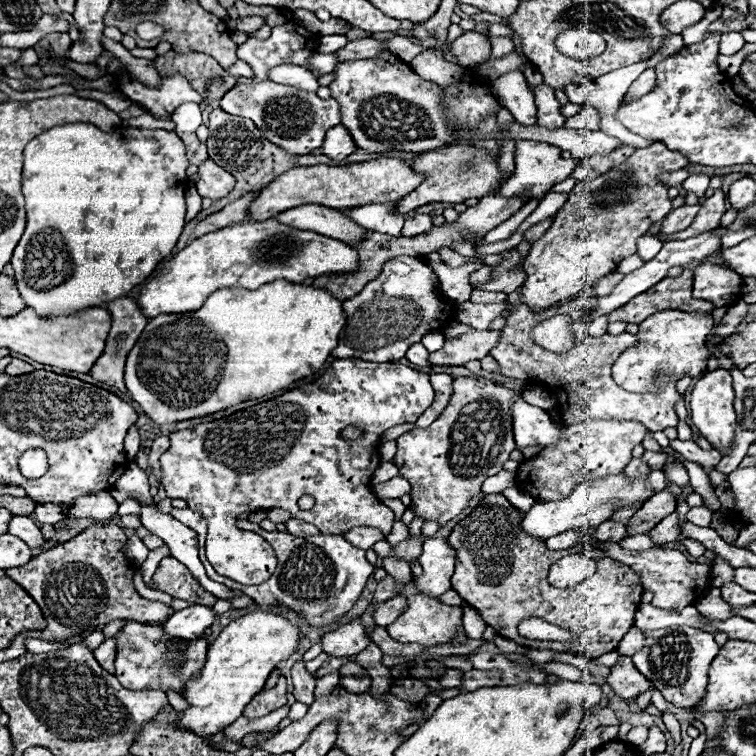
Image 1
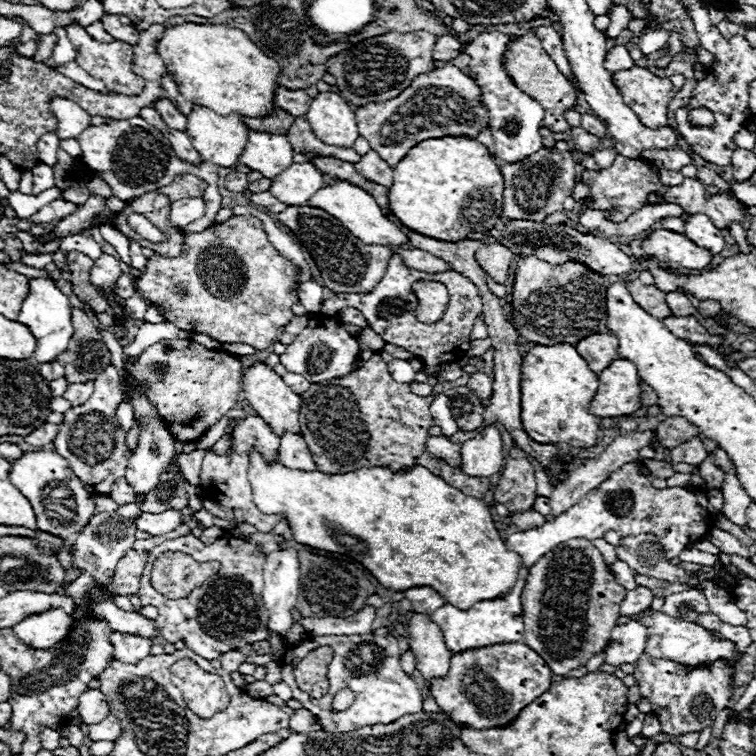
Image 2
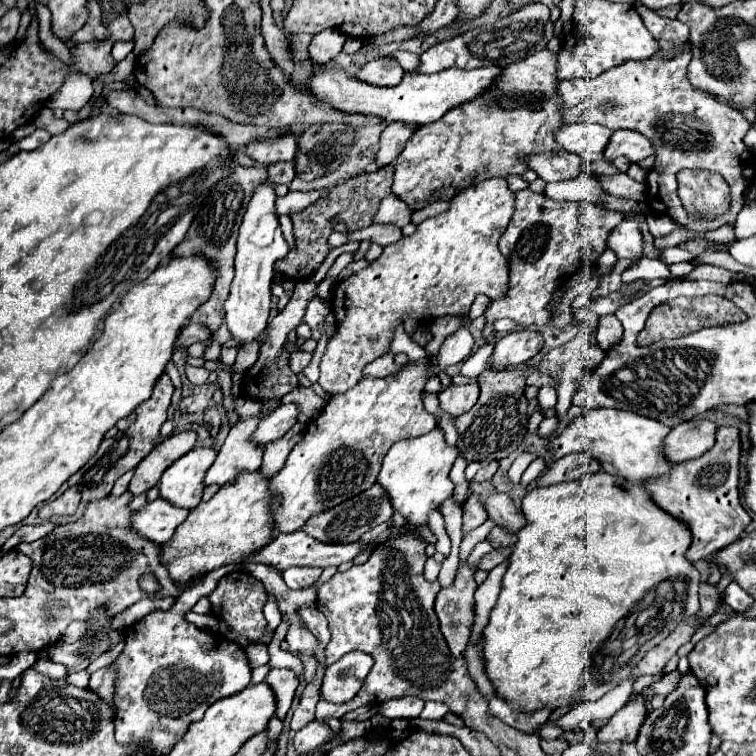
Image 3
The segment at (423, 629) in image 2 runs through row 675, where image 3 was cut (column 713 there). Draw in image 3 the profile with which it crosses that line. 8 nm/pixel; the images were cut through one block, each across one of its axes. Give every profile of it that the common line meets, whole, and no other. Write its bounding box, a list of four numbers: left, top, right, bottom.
[664,418,718,462]

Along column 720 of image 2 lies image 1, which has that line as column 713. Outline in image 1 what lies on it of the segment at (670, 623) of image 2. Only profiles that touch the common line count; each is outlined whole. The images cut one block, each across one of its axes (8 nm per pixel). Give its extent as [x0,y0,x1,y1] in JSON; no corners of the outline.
[632,626,718,708]

